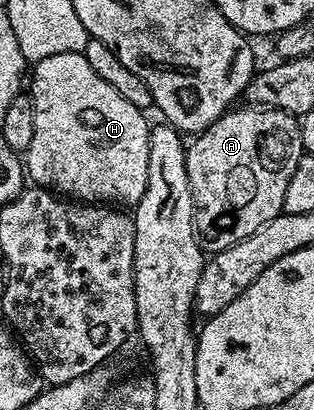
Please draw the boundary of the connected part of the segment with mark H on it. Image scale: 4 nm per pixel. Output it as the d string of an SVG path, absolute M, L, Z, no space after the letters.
M84 54L47 56L47 60L36 63L32 70L31 97L35 108L35 136L31 136L31 144L23 154L23 165L27 171L28 181L32 185L48 188L58 195L68 196L73 200L84 200L89 204L112 204L117 208L136 207L140 203L141 197L145 195L147 176L149 175L149 132L151 126L150 123L145 123L146 115L143 111L135 108L135 104L129 103L128 100L123 100L123 96L119 96L119 92L115 92L115 88L111 88L111 84L107 84L107 80L103 80L103 76L99 76L99 72L95 72L95 68L91 68L91 64L87 64Z

